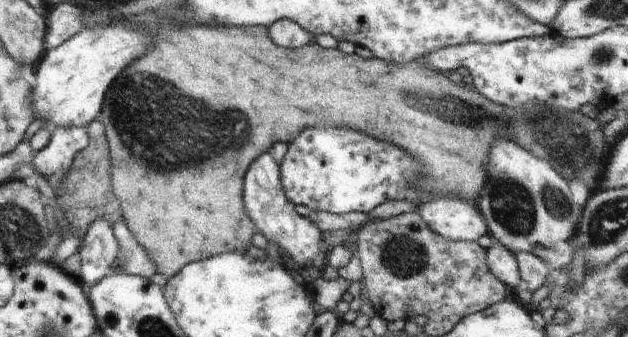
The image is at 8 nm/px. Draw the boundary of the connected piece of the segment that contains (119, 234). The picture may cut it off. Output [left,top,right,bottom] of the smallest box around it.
[112,216,156,278]

